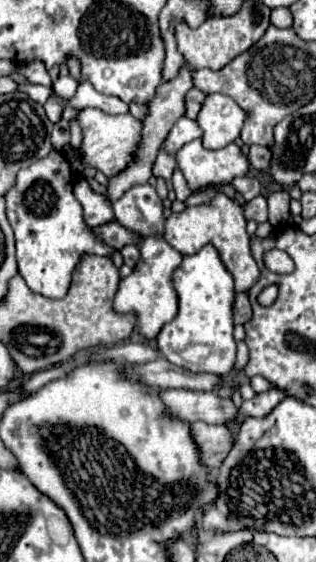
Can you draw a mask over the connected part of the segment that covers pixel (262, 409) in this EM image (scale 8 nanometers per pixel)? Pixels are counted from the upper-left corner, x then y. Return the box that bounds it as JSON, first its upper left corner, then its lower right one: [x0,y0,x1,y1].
[239,389,285,417]

